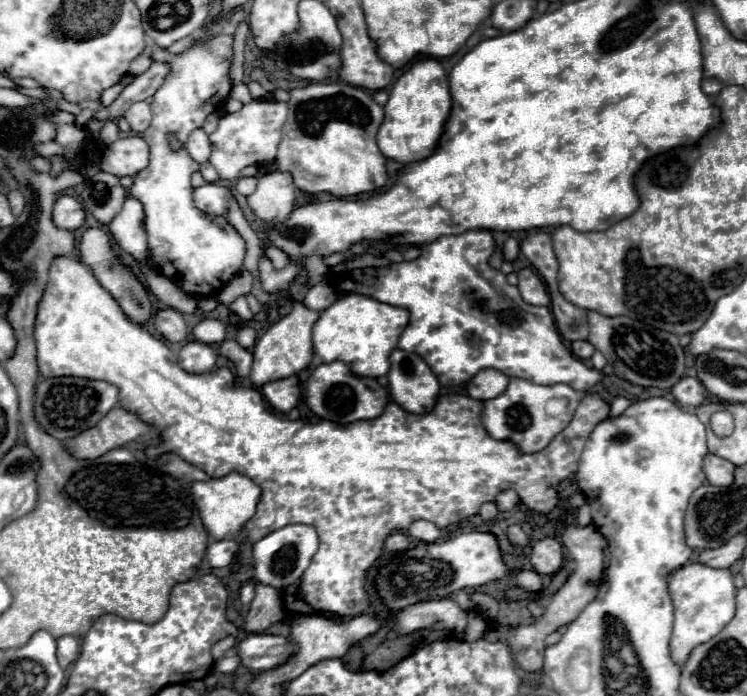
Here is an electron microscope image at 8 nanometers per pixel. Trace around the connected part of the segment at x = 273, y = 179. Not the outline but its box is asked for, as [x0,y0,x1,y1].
[247,173,295,225]

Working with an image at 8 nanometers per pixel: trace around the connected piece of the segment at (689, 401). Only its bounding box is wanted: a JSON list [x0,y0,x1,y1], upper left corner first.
[671,377,705,407]

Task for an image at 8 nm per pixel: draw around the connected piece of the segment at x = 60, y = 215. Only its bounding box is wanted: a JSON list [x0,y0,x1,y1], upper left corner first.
[53,195,85,231]

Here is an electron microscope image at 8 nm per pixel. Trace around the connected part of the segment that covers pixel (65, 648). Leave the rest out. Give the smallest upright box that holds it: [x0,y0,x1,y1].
[57,637,79,669]

